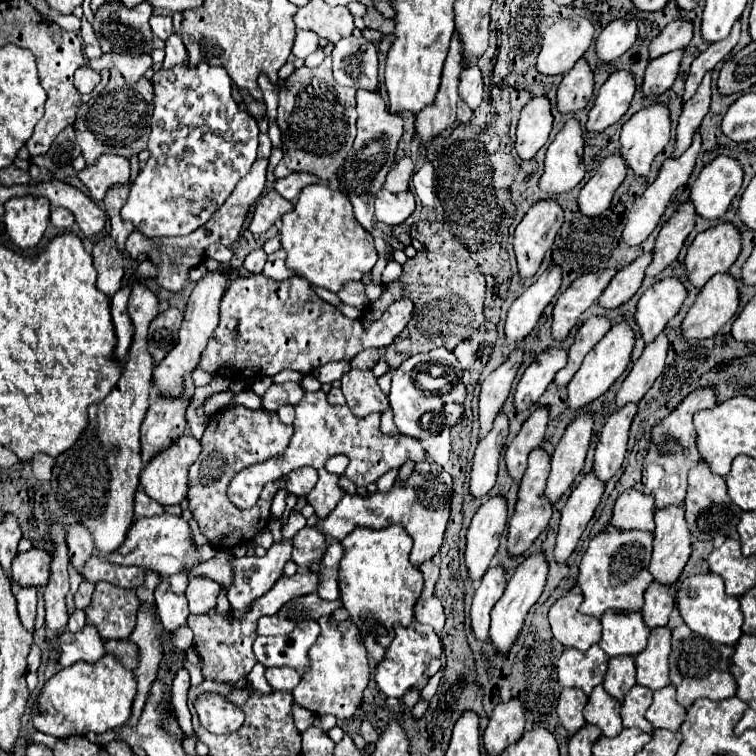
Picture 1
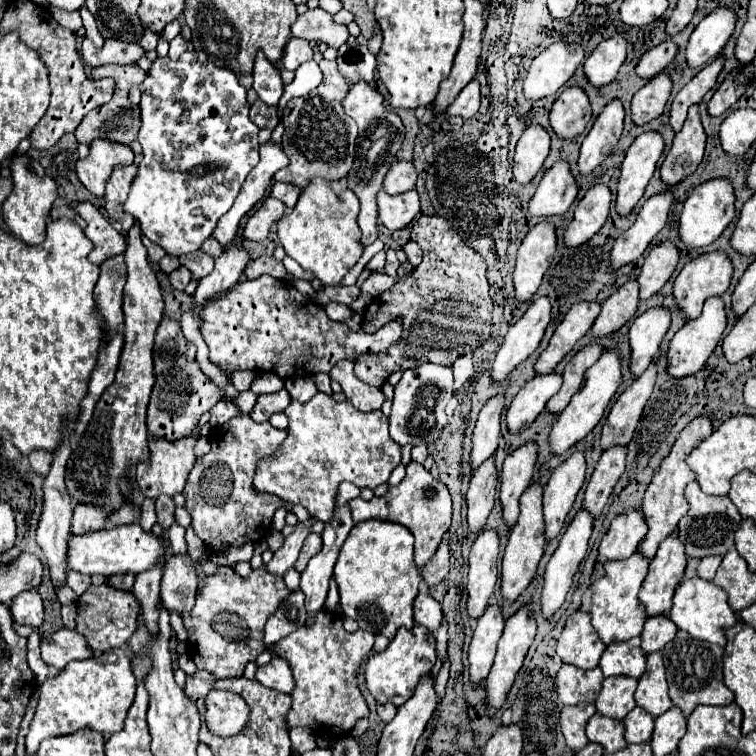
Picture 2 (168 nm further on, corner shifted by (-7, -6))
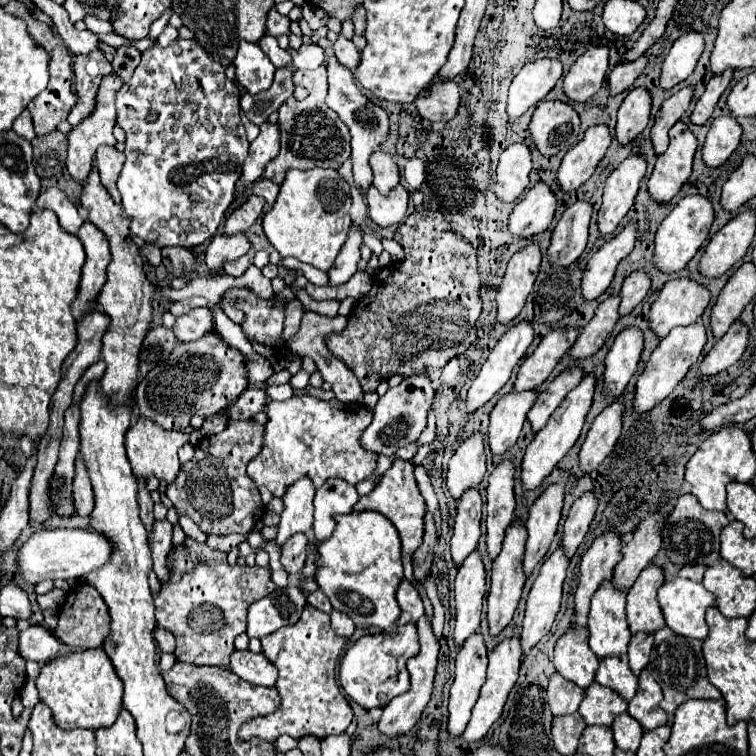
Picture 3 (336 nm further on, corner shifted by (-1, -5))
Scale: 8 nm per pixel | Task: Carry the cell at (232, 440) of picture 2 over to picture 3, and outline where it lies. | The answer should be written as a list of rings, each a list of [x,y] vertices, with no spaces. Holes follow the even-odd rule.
[[[229,420],[223,432],[203,438],[193,460],[185,462],[175,484],[167,486],[167,496],[173,502],[177,514],[189,516],[205,534],[249,534],[257,520],[263,516],[265,506],[245,468],[261,452],[263,436],[265,426],[259,422]]]

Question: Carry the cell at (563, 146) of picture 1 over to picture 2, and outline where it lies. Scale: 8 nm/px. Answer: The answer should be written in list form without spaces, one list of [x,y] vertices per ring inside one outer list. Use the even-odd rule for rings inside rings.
[[[557,161],[537,185],[535,195],[529,201],[529,213],[533,217],[565,215],[577,197],[577,181],[565,161]]]

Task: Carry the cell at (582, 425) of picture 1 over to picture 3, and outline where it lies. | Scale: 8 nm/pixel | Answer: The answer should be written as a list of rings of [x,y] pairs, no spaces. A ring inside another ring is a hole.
[[[565,482],[549,484],[529,510],[529,518],[525,524],[529,538],[527,538],[527,550],[525,550],[525,560],[523,560],[523,568],[527,576],[533,572],[535,564],[545,556],[545,552],[549,550],[553,542],[557,524],[561,520],[565,488],[567,488]]]

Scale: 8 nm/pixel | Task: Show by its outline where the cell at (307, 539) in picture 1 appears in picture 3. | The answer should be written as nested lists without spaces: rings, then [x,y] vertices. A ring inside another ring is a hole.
[[[295,534],[287,544],[281,548],[281,564],[289,574],[299,574],[305,566],[309,554],[309,538],[305,534]]]

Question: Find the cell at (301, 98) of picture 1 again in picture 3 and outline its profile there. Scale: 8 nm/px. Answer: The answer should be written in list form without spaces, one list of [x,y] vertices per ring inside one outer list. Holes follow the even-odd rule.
[[[321,64],[315,70],[295,70],[293,84],[303,86],[309,96],[297,100],[295,96],[287,98],[279,108],[279,132],[281,132],[281,152],[265,168],[265,178],[275,184],[283,184],[287,170],[311,170],[311,168],[333,168],[337,170],[349,156],[349,132],[339,116],[327,106],[327,66]]]

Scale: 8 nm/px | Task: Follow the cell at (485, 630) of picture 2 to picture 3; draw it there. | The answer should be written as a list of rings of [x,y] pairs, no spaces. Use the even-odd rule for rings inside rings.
[[[477,630],[467,644],[457,652],[455,660],[455,680],[451,684],[449,696],[449,732],[451,736],[463,734],[471,708],[477,702],[479,690],[485,682],[487,672],[487,648],[483,634]]]

